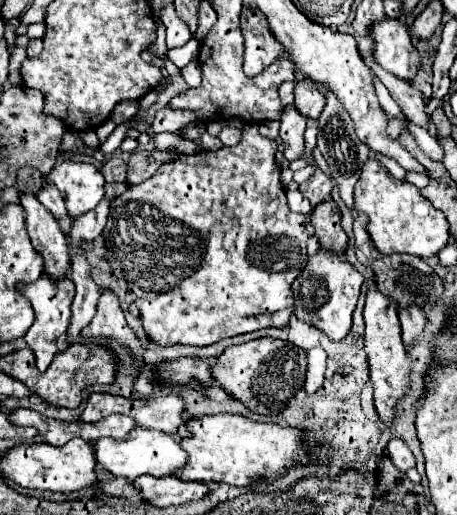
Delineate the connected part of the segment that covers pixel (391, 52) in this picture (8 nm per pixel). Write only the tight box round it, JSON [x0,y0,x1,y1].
[371,18,419,80]

